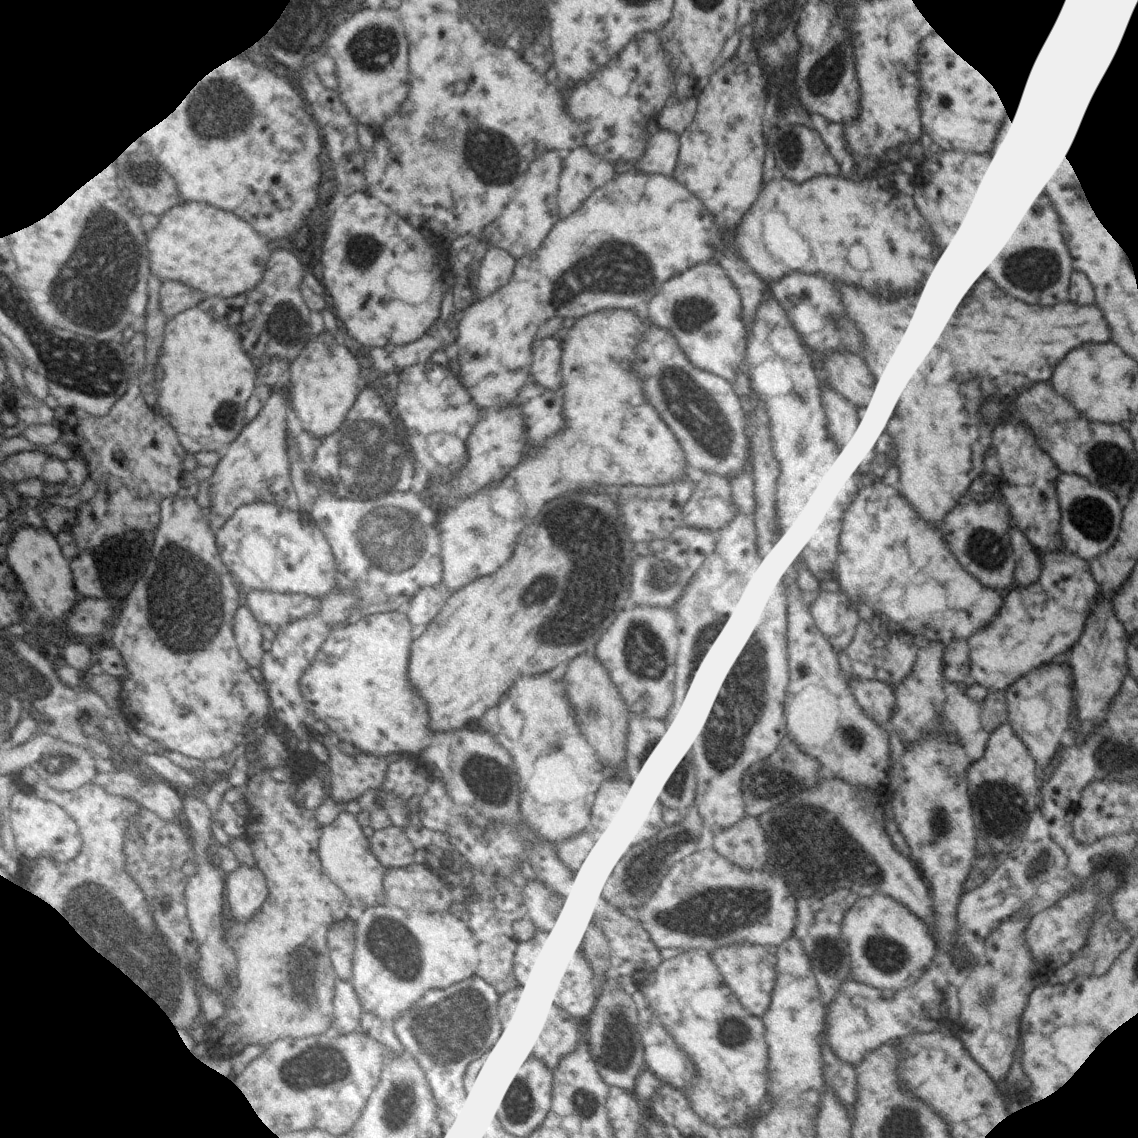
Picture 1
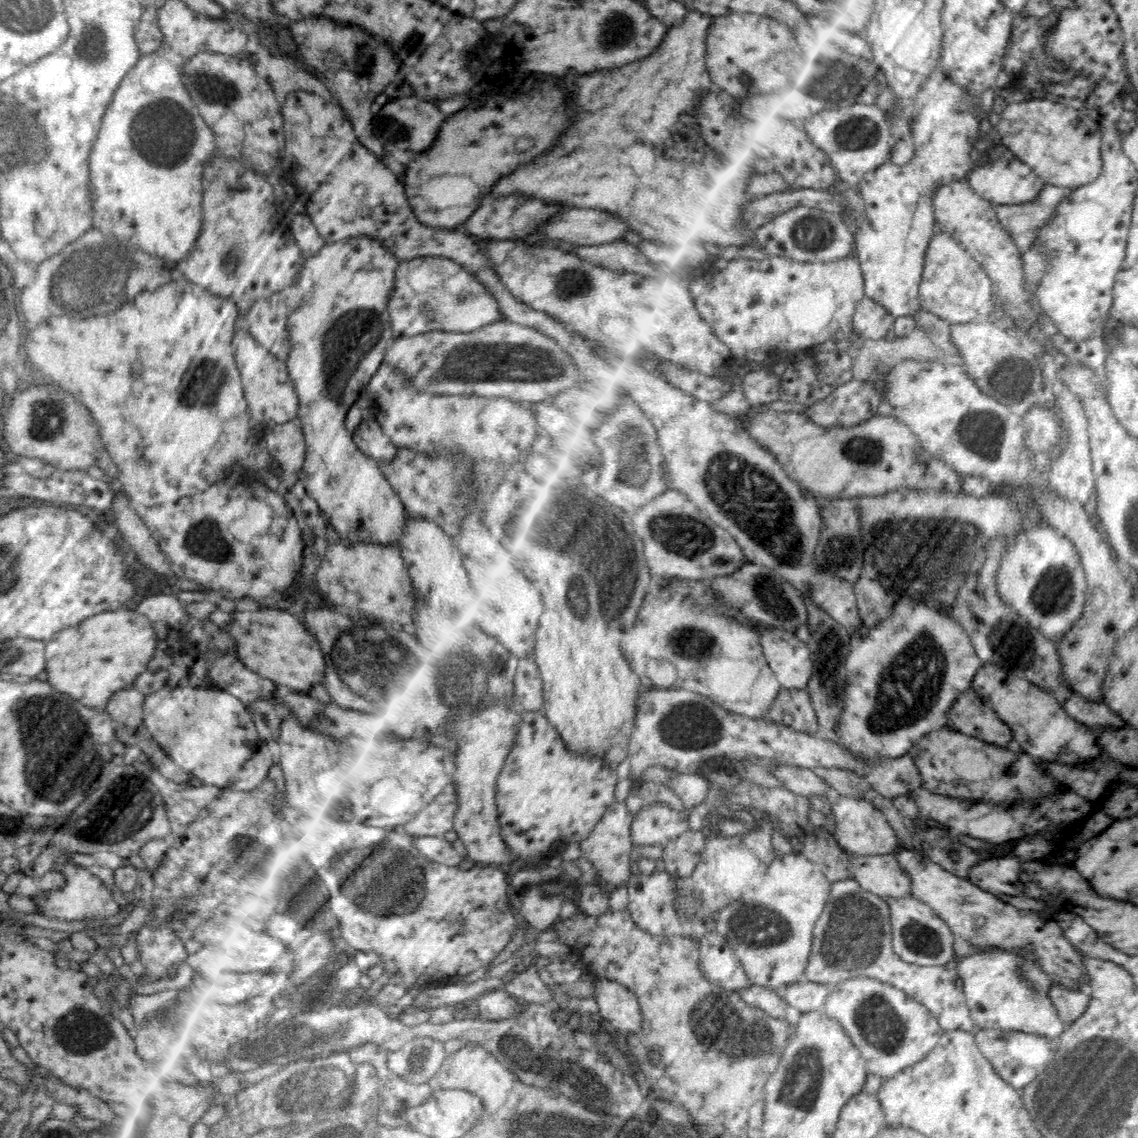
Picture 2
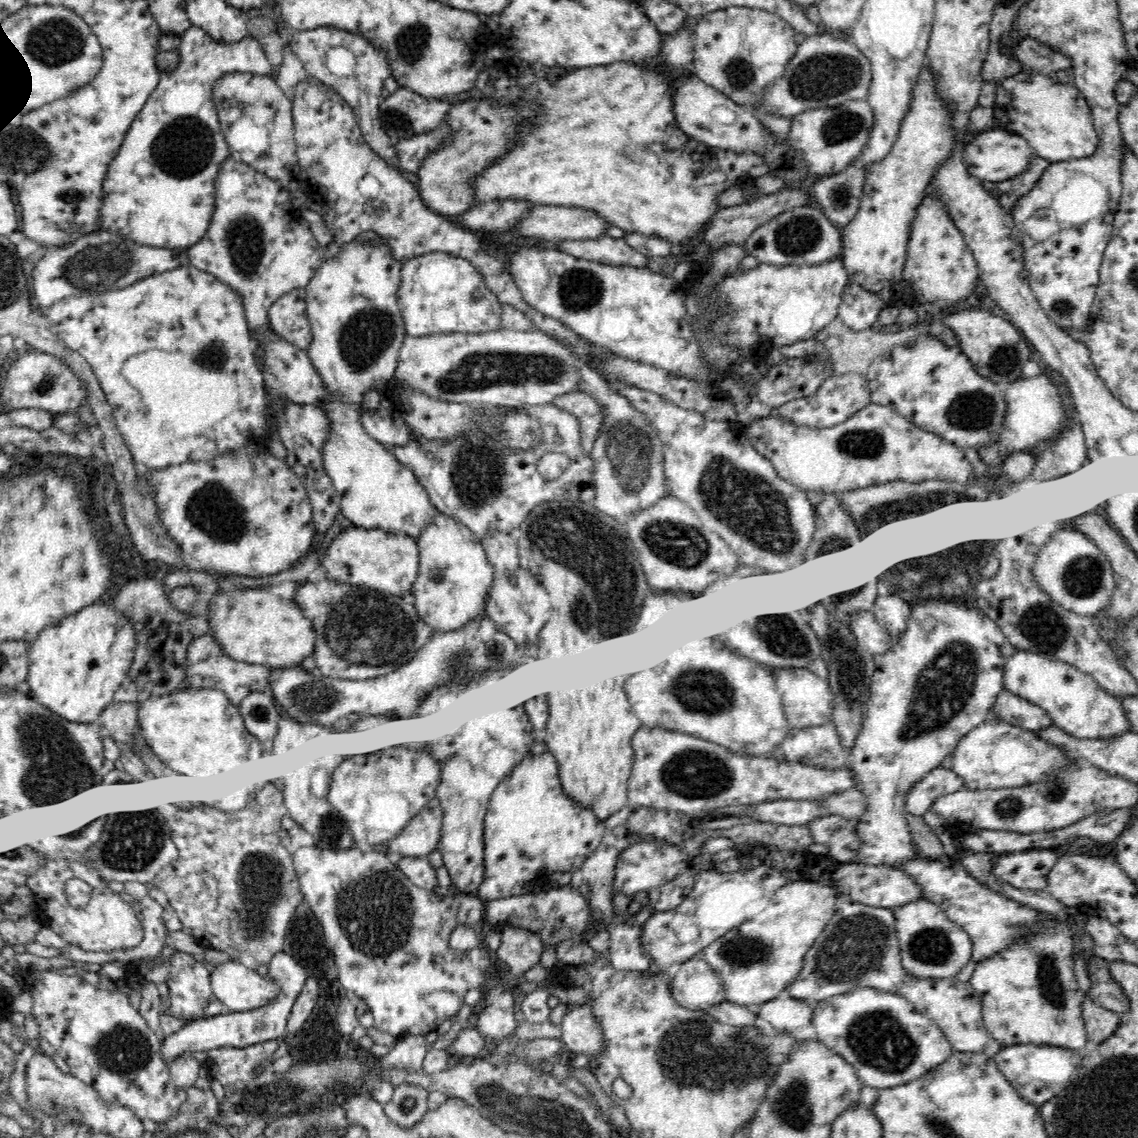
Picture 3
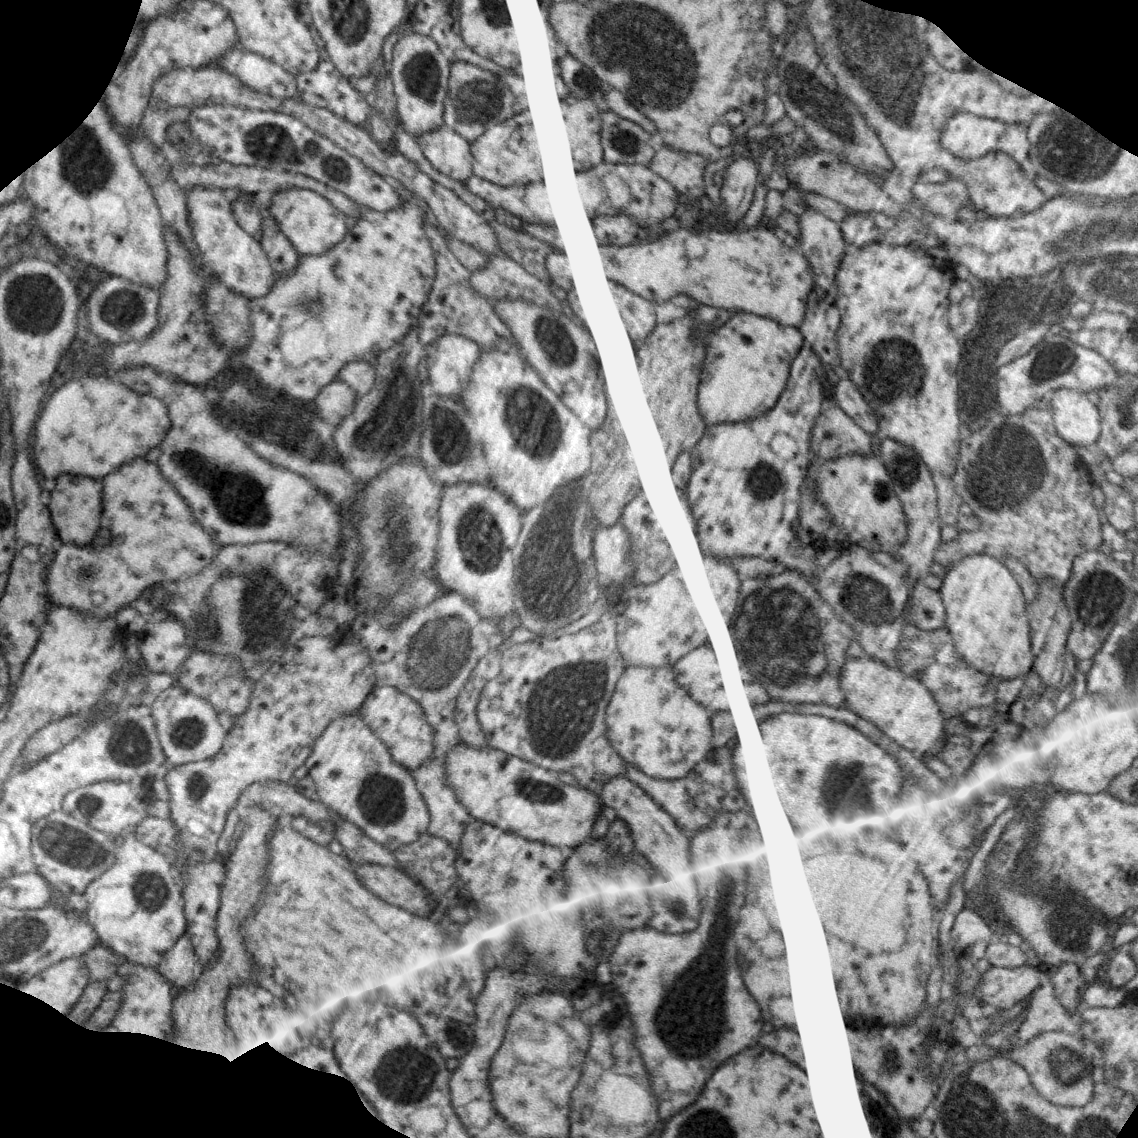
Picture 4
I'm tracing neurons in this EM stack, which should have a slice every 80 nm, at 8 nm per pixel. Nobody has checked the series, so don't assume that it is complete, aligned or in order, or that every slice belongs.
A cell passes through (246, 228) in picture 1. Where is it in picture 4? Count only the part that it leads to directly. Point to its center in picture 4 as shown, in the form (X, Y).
(1092, 739)

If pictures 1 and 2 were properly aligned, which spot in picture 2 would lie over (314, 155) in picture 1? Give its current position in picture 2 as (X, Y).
(96, 525)

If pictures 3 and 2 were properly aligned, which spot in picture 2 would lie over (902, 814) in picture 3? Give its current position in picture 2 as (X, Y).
(877, 800)

